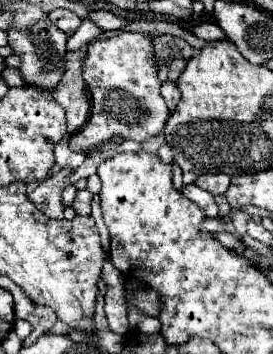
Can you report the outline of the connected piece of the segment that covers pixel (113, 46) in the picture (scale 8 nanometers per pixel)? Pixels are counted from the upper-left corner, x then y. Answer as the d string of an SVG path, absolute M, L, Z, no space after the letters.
M120 31L114 37L90 43L88 57L84 61L84 81L92 95L92 113L88 123L70 137L70 147L74 151L88 151L112 137L142 143L162 133L168 119L168 107L160 95L156 65L148 35Z

